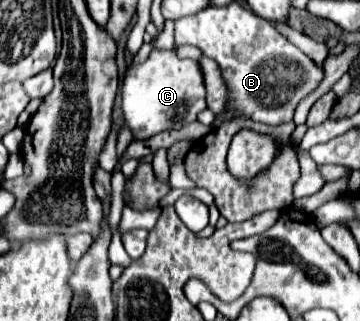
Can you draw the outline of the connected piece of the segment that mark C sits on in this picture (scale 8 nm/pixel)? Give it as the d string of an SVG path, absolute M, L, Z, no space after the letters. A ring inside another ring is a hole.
M172 49L172 51L152 51L146 63L128 67L124 83L122 83L122 111L136 139L148 139L168 129L180 129L196 121L196 115L204 109L206 109L206 89L204 89L204 79L200 77L198 61L178 59Z

